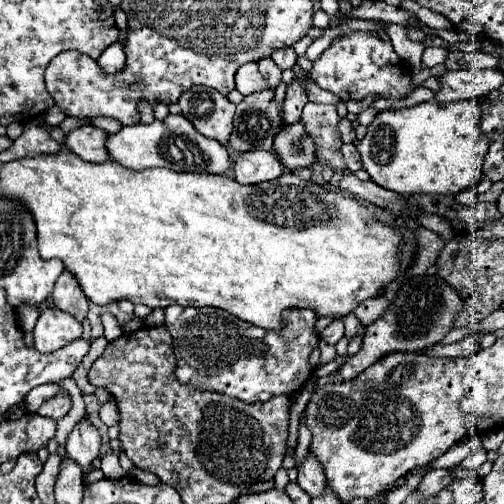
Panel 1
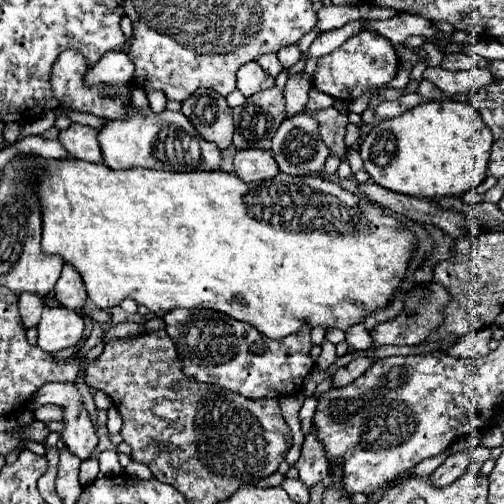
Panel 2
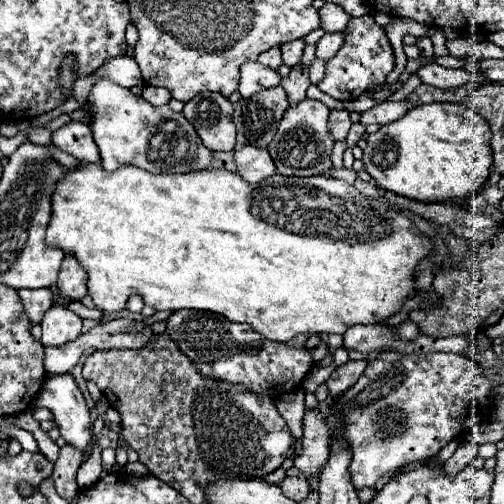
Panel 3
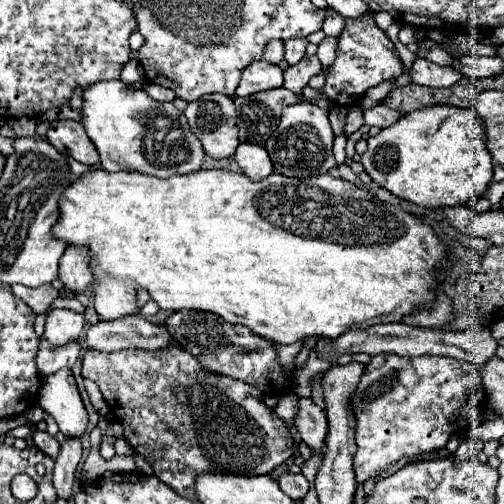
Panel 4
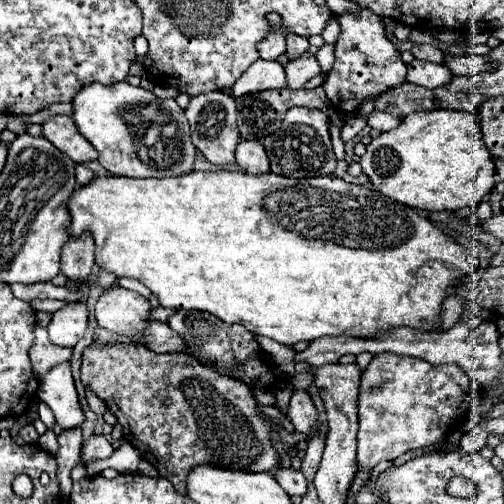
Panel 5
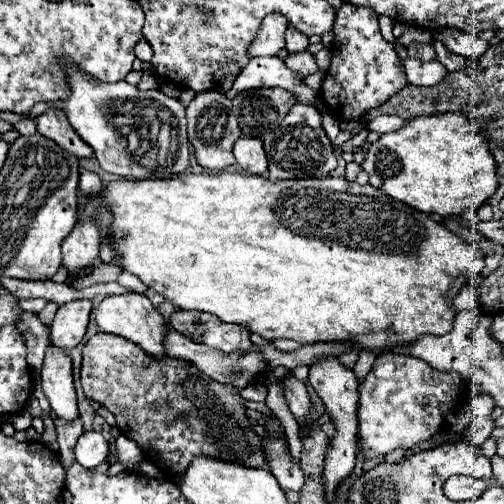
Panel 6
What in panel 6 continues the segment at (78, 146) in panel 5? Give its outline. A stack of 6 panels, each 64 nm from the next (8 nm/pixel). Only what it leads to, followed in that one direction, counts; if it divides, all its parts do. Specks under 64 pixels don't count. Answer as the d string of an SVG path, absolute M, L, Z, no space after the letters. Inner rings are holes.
M48 108L44 114L40 114L36 120L36 128L42 136L54 140L60 148L64 148L66 152L70 152L76 158L94 156L92 148L80 136L76 136L76 130L72 130L66 114L58 108Z

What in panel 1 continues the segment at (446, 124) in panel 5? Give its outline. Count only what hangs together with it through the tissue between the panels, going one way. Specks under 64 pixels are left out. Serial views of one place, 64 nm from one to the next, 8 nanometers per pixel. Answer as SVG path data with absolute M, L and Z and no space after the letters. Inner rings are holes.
M428 100L402 110L378 112L368 124L366 136L356 146L362 156L362 168L370 174L372 182L396 194L455 195L458 190L473 188L483 178L482 162L488 152L488 140L480 132L482 110L474 100L438 102Z

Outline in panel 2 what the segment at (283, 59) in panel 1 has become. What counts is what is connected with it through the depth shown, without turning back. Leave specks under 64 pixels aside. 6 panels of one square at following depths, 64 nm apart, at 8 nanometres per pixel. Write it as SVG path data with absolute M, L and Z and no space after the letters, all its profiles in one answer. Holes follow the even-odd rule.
M292 44L292 46L288 46L288 48L282 48L282 50L278 52L278 62L280 62L284 68L294 66L300 58L302 58L302 54L300 54L300 50L298 50L296 44Z

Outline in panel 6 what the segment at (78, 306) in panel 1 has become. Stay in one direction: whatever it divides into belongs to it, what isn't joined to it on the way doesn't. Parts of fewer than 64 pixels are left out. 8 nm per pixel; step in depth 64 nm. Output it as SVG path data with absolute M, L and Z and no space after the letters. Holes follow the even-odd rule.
M96 222L76 224L62 244L62 266L76 274L94 264L100 250L100 230Z

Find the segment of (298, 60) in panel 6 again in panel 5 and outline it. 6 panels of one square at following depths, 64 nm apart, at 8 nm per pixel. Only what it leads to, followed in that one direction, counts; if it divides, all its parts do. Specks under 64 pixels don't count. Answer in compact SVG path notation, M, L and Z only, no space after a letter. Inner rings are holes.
M304 54L300 56L298 60L292 60L286 64L286 80L288 80L288 88L292 90L300 90L304 88L304 84L318 76L322 70L320 70L320 64L318 60L312 56L312 54Z

